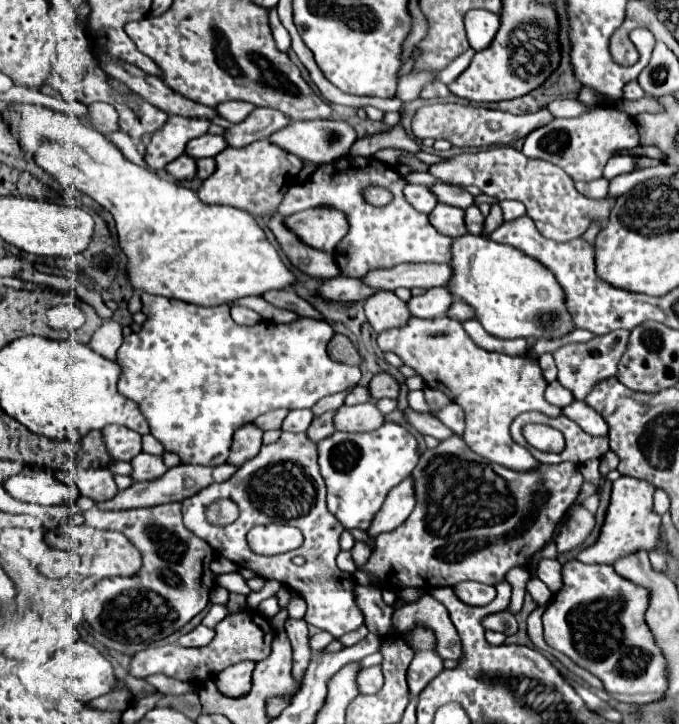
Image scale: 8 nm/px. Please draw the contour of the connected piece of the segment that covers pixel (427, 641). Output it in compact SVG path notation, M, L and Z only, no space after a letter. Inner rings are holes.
M415 628L407 640L411 640L413 644L413 662L409 666L407 672L407 682L411 688L411 694L417 696L435 676L441 674L443 666L443 658L435 652L435 634L427 628Z

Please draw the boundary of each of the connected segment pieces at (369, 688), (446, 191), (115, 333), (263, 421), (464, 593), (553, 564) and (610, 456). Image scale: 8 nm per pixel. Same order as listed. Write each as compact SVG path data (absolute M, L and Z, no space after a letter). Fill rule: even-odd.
M371 666L371 668L361 670L361 674L359 674L361 694L375 694L381 690L381 686L383 686L381 666Z
M435 184L433 186L439 202L457 206L457 208L469 208L475 204L475 196L469 194L465 188L459 186L447 186L447 184Z
M105 320L101 324L101 328L93 334L93 338L89 342L89 348L93 348L95 352L103 354L109 360L115 360L115 354L117 354L121 342L123 342L121 324L115 322L115 320Z
M285 408L271 410L271 412L261 414L261 416L255 420L255 424L257 424L261 430L277 430L277 428L281 428L281 424L283 424L283 420L285 420L287 414L289 414L289 410L285 410Z
M461 582L453 590L469 606L483 606L495 598L495 588L479 582Z
M541 560L537 568L537 578L547 585L552 593L558 592L563 586L561 580L561 564L558 560Z
M607 452L607 454L603 454L603 458L601 458L601 466L599 466L601 478L605 478L611 470L615 470L617 464L619 464L619 458L617 458L615 452Z

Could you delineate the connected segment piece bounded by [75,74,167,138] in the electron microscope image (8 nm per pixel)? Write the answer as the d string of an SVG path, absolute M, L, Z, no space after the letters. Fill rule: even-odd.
M87 74L81 80L85 80L83 82L85 86L81 86L81 82L77 84L75 98L79 102L85 102L87 106L93 102L101 102L101 100L111 104L119 114L119 128L131 138L141 138L143 134L151 134L159 130L167 120L167 114L163 110L151 106L141 96L137 94L123 96L115 92L103 76ZM91 90L93 90L93 96L91 96Z

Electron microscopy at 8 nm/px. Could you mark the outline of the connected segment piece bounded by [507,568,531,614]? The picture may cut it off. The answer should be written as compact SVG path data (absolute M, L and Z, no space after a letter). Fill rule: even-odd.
M513 568L507 572L507 582L513 588L513 598L511 598L511 606L509 610L515 614L517 610L521 610L523 606L523 596L525 596L525 584L529 580L529 572L525 568Z

